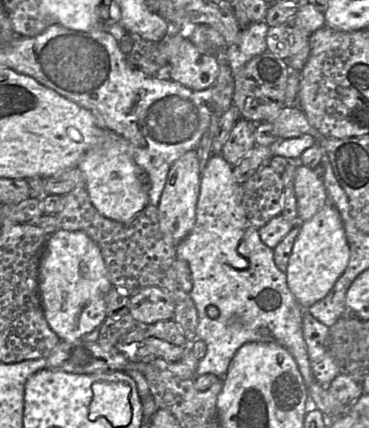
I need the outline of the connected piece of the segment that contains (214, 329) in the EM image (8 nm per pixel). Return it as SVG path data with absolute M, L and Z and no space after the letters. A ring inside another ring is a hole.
M212 155L201 174L200 193L196 206L196 221L190 233L176 245L177 258L188 263L192 290L189 295L196 307L198 325L196 338L205 342L207 351L199 361L196 376L214 374L224 378L238 349L248 342L277 341L296 360L304 383L309 388L315 381L310 365L306 342L303 336L304 309L287 285L286 273L274 262L274 249L265 245L259 236L259 229L249 224L241 202L241 186L233 176L233 166L222 155ZM208 306L215 306L219 316L212 319L207 314ZM267 327L272 336L264 337L259 329Z

